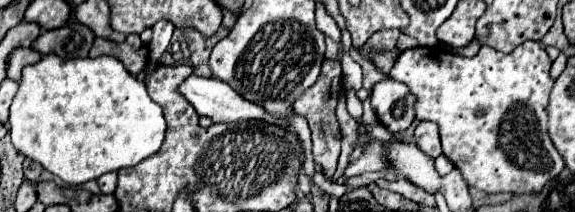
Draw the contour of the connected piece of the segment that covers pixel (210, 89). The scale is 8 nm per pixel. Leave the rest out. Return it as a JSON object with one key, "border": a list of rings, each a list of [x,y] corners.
{"border":[[[191,75],[179,91],[187,97],[187,101],[195,107],[199,115],[211,117],[215,123],[221,121],[247,121],[247,119],[263,119],[275,125],[287,127],[285,119],[279,119],[275,115],[269,115],[263,111],[263,107],[243,99],[239,93],[235,93],[227,83],[219,79],[203,79],[197,75]]]}

